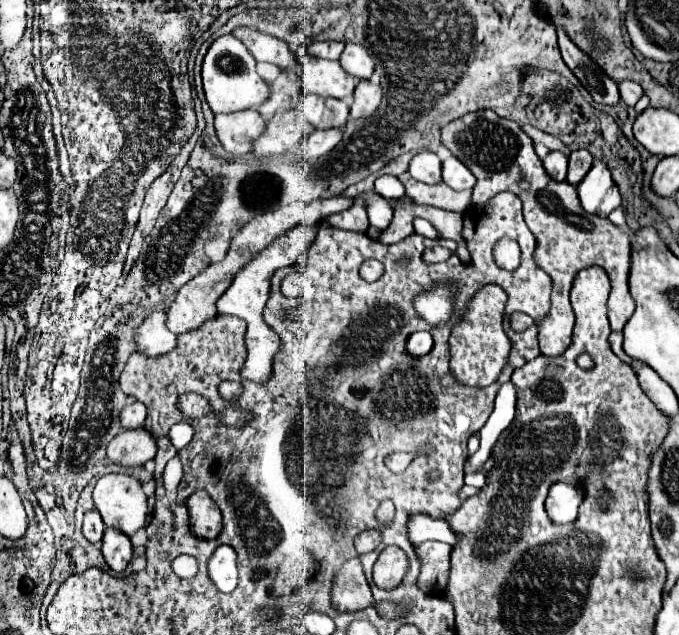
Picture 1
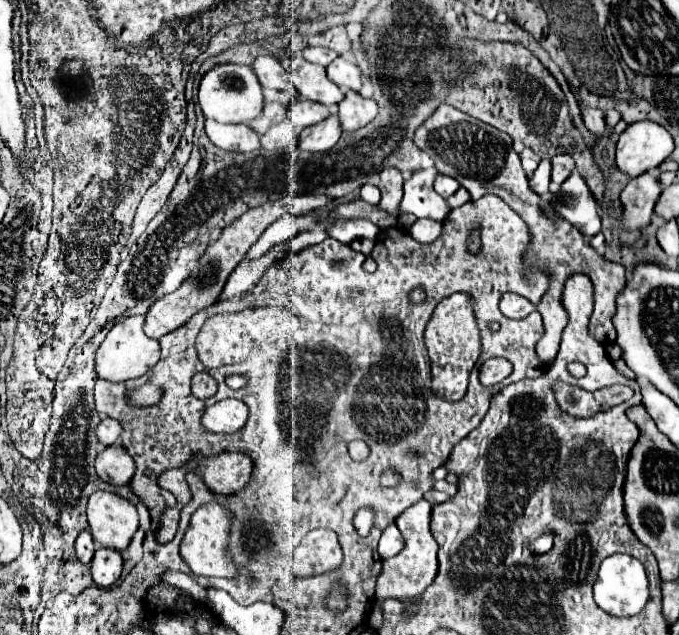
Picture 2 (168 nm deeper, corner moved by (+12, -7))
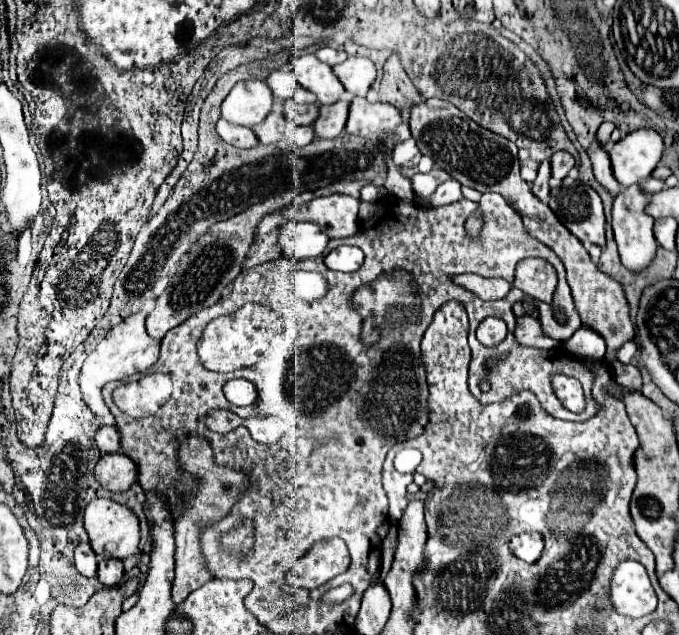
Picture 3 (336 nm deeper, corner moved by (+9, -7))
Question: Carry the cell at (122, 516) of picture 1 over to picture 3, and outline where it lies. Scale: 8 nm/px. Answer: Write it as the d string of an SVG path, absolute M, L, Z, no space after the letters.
M93 499L85 507L85 529L89 533L91 547L97 555L107 559L125 559L125 557L141 557L139 551L139 519L137 515L121 503L113 499Z

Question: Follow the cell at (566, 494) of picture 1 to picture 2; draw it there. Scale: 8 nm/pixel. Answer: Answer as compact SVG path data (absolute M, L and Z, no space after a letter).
M542 535L542 537L534 539L534 541L530 541L528 547L530 547L530 551L534 555L542 555L542 553L546 553L552 547L552 535Z

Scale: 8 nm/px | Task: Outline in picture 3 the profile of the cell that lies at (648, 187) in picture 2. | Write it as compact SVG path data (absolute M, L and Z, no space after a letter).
M631 185L631 187L625 187L615 197L615 203L613 203L613 221L611 223L613 223L613 231L615 231L615 241L617 241L623 265L631 271L643 271L651 263L651 259L655 257L655 251L657 251L657 241L653 235L655 219L645 213L649 201L651 201L649 193L645 193L639 185Z

